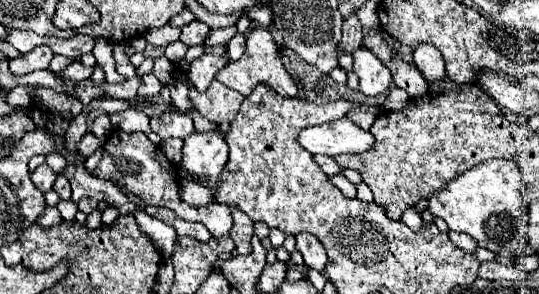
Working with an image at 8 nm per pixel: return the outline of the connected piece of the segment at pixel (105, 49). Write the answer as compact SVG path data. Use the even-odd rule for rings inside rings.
M97 37L97 39L95 39L95 47L93 47L92 53L97 57L97 65L99 65L99 67L103 67L107 83L121 83L121 81L123 81L123 77L115 71L113 48L114 43L111 43L109 39Z

